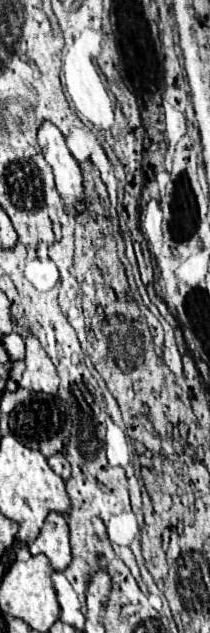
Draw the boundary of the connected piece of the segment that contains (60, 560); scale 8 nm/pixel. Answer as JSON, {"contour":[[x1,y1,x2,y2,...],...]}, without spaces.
{"contour":[[49,513,41,535,29,545,29,553,43,553,51,561,55,571,65,571,71,563,71,545,69,545,69,527,63,515]]}

